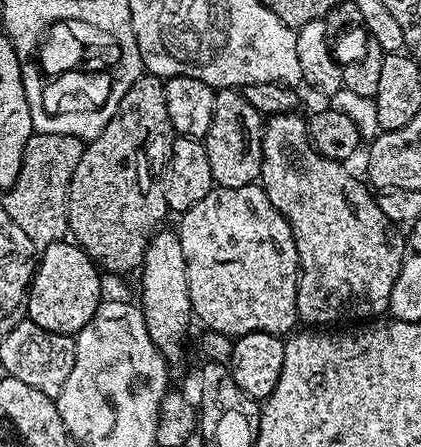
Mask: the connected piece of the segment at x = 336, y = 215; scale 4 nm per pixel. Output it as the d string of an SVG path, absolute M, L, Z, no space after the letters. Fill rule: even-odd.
M286 112L285 114L277 114L276 116L266 117L265 123L263 125L263 174L261 177L261 187L264 194L269 198L269 202L273 202L273 206L276 208L276 210L278 210L283 215L283 217L285 217L285 219L287 219L289 223L291 223L291 232L295 235L295 245L297 246L297 258L299 259L299 289L297 290L297 310L299 311L299 320L302 321L302 323L307 323L304 324L307 326L335 326L338 325L335 324L338 322L338 320L355 320L351 322L359 322L362 321L364 318L382 317L379 315L381 315L382 312L386 313L389 309L389 298L393 294L393 282L397 282L397 274L401 274L401 266L403 265L403 261L405 259L404 233L402 236L402 234L399 233L402 231L400 231L400 229L396 227L396 225L393 224L391 220L385 216L385 214L382 213L378 199L376 199L374 195L371 197L372 189L368 187L366 183L364 183L365 185L363 185L362 182L359 181L358 178L355 177L349 169L347 169L347 167L348 165L346 163L340 162L338 160L330 160L329 158L325 158L324 156L322 156L322 154L320 154L319 151L317 151L317 149L314 148L314 146L312 146L311 139L309 138L309 134L307 133L307 120L304 119L304 117L299 117L299 114L296 114L295 112Z

